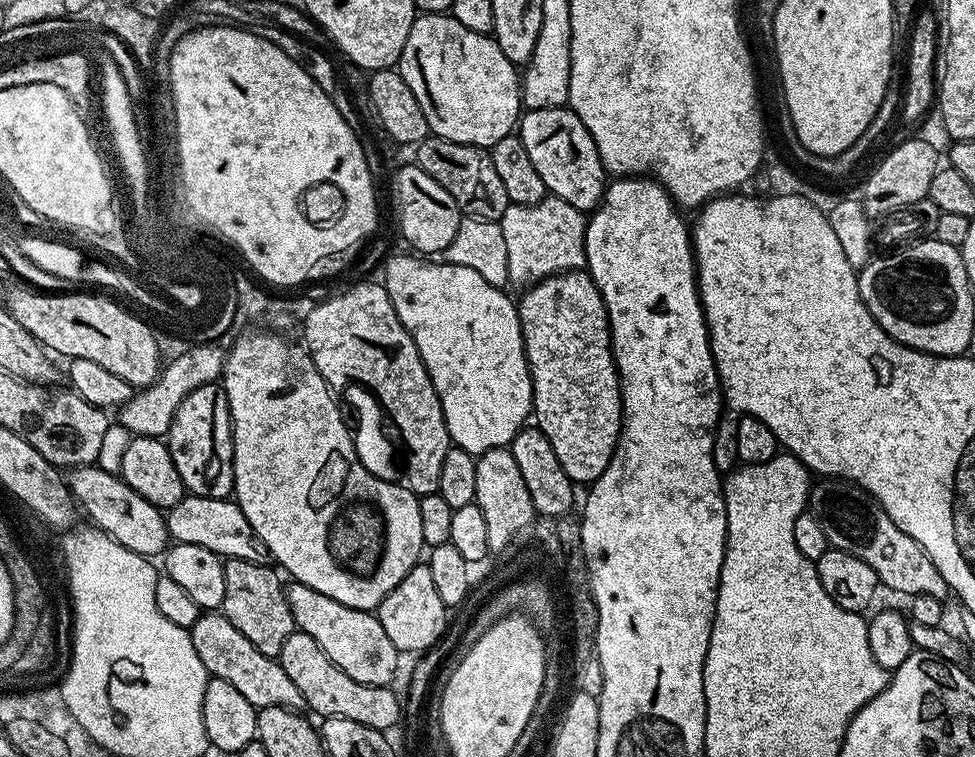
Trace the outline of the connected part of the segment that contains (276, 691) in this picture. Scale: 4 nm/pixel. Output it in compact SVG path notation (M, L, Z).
M201 611L198 622L194 622L190 631L194 651L198 653L198 658L202 658L202 666L206 666L209 677L217 676L222 678L222 682L230 682L230 686L235 686L257 710L270 706L293 710L305 707L302 694L298 694L294 682L290 682L286 670L282 670L279 659L262 654L262 650L254 650L254 645L231 624L223 611Z

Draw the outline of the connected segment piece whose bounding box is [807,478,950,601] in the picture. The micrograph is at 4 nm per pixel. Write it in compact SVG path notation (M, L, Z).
M820 478L811 485L807 507L818 518L818 522L822 522L822 530L826 533L829 545L838 550L846 550L846 554L854 554L854 558L862 558L862 562L866 562L866 566L870 566L870 570L874 570L874 574L885 589L888 587L892 592L901 592L905 598L930 594L932 598L942 601L949 599L950 589L946 578L942 578L942 574L938 574L938 566L934 566L934 562L930 562L926 550L922 550L922 546L918 546L918 542L914 542L914 538L910 538L910 534L902 534L902 530L898 530L898 526L894 526L890 514L886 514L886 510L882 510L880 503L865 488L860 488L848 480Z

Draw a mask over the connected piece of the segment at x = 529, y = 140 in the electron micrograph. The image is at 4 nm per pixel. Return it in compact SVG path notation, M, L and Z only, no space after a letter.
M567 106L527 109L520 117L518 135L522 146L526 146L526 155L530 157L530 162L534 162L534 170L538 170L545 189L551 195L562 198L563 201L570 203L585 214L591 214L600 207L606 187L604 163L598 154L598 146L594 142L594 138L590 138L590 130L586 130L586 126L582 126L582 118L578 118L578 114L574 114L572 109Z

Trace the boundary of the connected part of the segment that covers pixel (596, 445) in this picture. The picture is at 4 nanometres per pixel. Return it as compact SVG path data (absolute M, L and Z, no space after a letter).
M584 270L548 276L523 294L518 307L532 375L535 427L550 438L568 477L577 485L591 485L614 454L624 418L620 372L612 357L612 335L602 294Z

